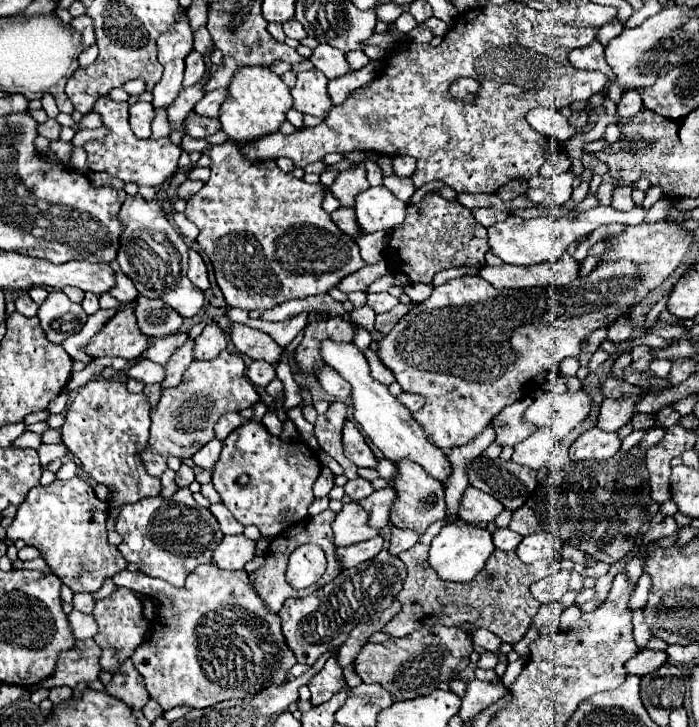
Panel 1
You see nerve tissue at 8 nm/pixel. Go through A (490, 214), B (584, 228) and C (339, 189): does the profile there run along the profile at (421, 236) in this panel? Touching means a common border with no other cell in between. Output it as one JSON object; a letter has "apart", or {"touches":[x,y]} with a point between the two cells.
{"A":{"touches":[476,220]},"B":{"touches":[487,239]},"C":"apart"}

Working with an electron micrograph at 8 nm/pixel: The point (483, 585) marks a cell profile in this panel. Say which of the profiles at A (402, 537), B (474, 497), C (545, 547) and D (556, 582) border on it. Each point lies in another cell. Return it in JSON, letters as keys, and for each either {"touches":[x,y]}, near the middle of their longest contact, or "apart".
{"A":{"touches":[408,548]},"B":"apart","C":{"touches":[535,561]},"D":{"touches":[537,581]}}

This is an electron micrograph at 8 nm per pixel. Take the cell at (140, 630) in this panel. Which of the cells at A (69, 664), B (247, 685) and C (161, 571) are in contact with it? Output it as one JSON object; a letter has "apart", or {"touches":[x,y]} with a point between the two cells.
{"A":{"touches":[100,654]},"B":{"touches":[143,641]},"C":"apart"}

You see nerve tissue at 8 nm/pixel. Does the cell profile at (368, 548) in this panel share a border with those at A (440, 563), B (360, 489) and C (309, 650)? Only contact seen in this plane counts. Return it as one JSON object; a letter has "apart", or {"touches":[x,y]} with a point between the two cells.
{"A":"apart","B":"apart","C":{"touches":[364,561]}}

